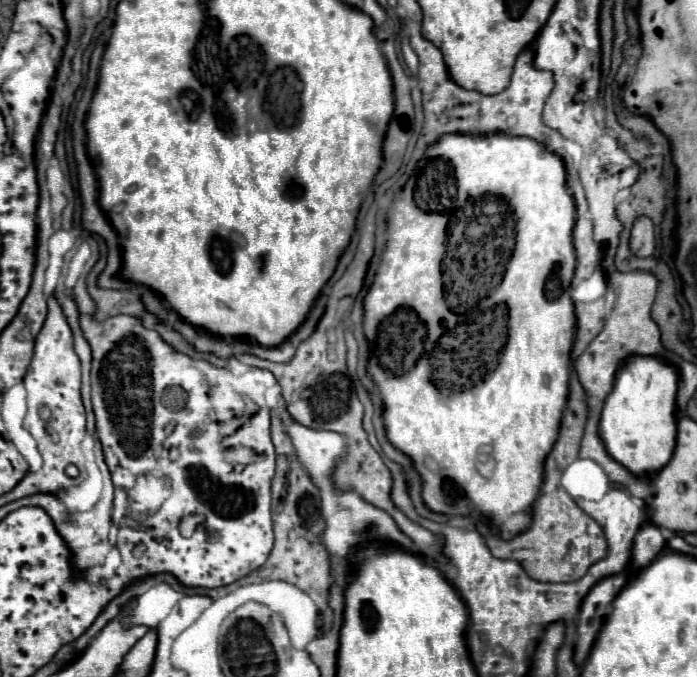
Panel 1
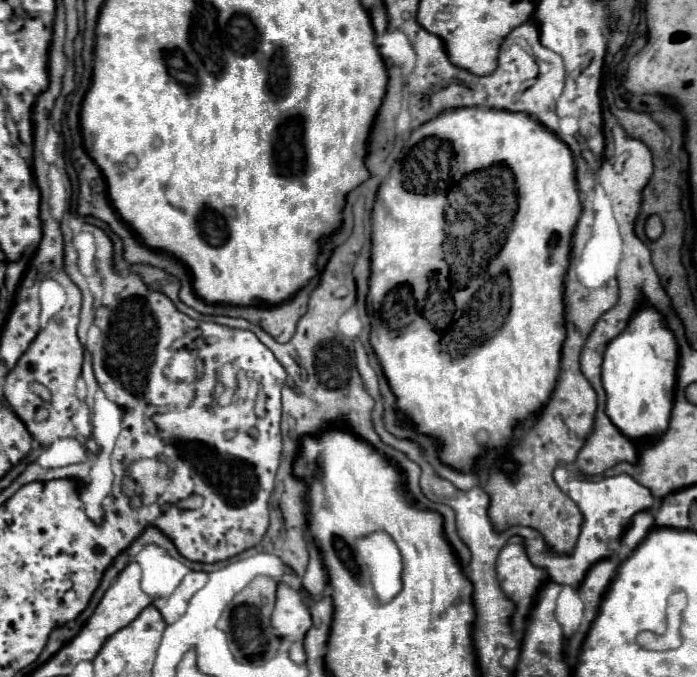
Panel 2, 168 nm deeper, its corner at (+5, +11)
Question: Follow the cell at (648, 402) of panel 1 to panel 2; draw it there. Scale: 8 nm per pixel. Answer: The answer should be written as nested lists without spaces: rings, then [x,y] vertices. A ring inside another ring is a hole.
[[[643,305],[605,351],[603,387],[607,391],[607,415],[613,425],[629,439],[643,439],[665,431],[673,405],[673,389],[677,375],[677,341],[667,329],[663,315],[651,305]]]

